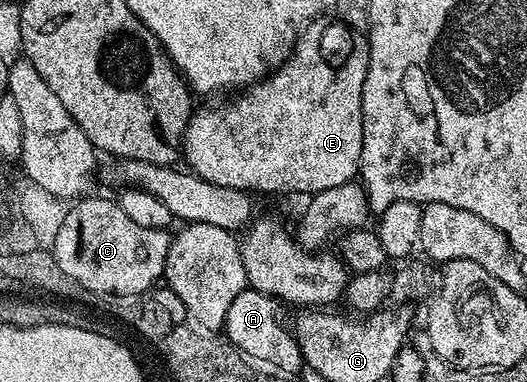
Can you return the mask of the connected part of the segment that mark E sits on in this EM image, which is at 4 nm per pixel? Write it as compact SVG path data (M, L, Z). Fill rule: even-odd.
M319 23L312 24L306 34L307 45L300 44L298 48L288 57L281 69L275 70L270 77L264 77L261 81L256 81L254 85L248 85L232 101L227 101L224 105L215 105L212 109L196 108L191 115L191 121L187 125L187 130L183 136L182 156L187 157L186 168L195 173L201 179L209 183L217 183L221 187L233 187L244 191L256 191L260 189L263 193L304 193L310 195L320 193L329 187L341 187L341 183L356 180L359 171L359 160L361 159L361 147L363 146L363 116L361 115L361 95L363 94L363 84L365 75L369 67L369 47L367 38L363 36L360 41L355 41L355 57L351 57L351 65L347 69L327 69L323 65L323 57L319 57Z

